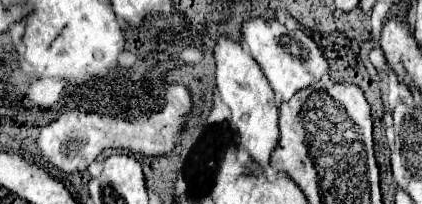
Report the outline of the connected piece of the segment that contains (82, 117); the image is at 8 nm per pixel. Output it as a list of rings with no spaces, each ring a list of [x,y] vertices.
[[[169,85],[165,95],[165,105],[159,113],[151,115],[149,119],[129,121],[115,121],[111,117],[101,117],[97,113],[83,113],[83,111],[67,111],[57,121],[41,129],[37,139],[37,149],[41,157],[49,161],[59,171],[87,171],[87,167],[95,161],[95,157],[103,149],[127,149],[137,151],[143,155],[165,155],[173,151],[177,139],[185,129],[185,117],[189,117],[193,109],[191,93],[183,85]]]

